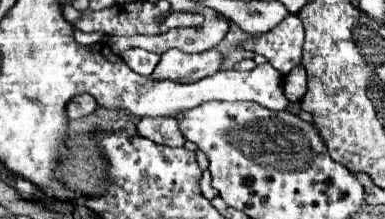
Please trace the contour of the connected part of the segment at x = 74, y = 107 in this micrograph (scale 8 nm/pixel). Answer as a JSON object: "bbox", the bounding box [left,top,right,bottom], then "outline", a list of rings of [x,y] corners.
{"bbox":[68,94,98,120],"outline":[[[78,94],[68,104],[68,116],[70,116],[70,120],[78,120],[78,118],[84,118],[84,116],[94,114],[96,108],[98,108],[98,102],[92,96]]]}

